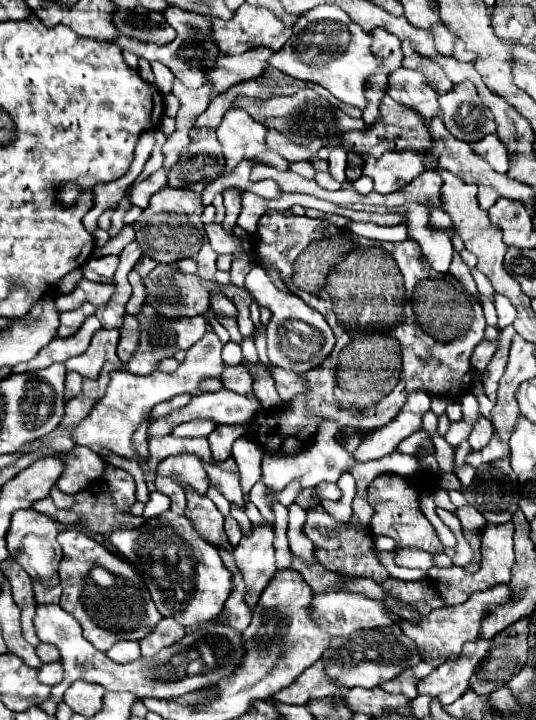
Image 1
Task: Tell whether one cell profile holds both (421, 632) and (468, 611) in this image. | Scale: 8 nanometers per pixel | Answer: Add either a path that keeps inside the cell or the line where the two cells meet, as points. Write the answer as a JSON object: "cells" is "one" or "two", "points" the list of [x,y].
{"cells":"one","points":[[448,629]]}

